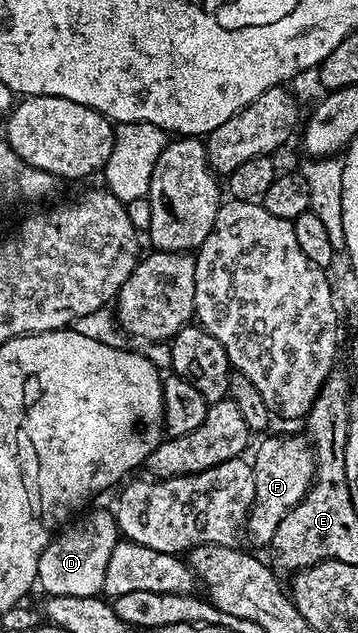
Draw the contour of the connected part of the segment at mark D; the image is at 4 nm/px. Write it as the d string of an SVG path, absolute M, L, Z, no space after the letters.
M110 509L90 510L68 521L41 552L37 564L39 573L37 586L38 589L44 590L42 592L44 595L99 596L103 594L105 567L109 564L109 556L120 542L121 535L119 526L115 523L115 515Z

